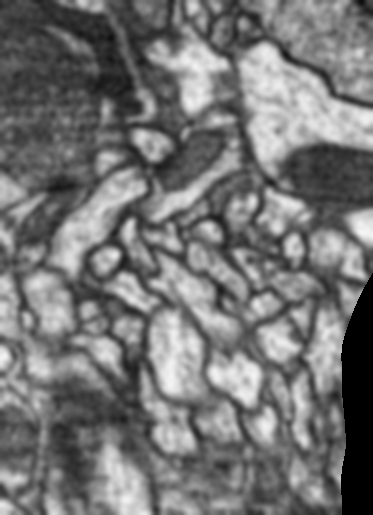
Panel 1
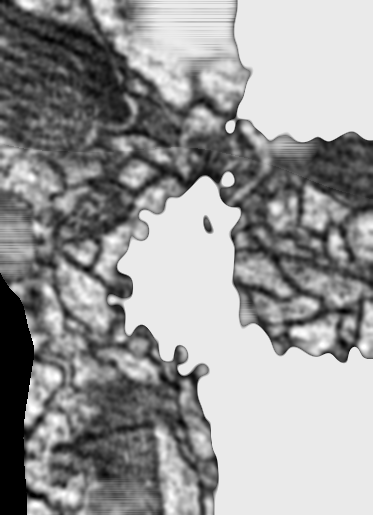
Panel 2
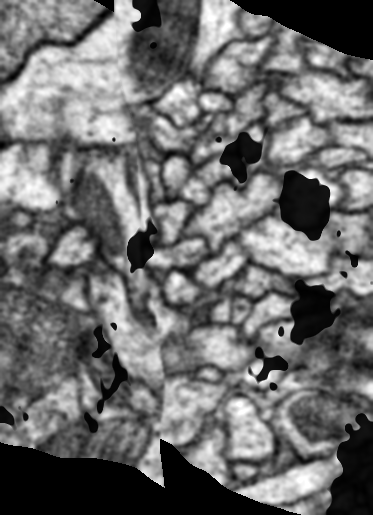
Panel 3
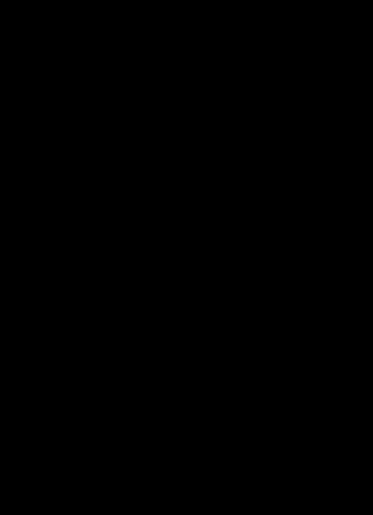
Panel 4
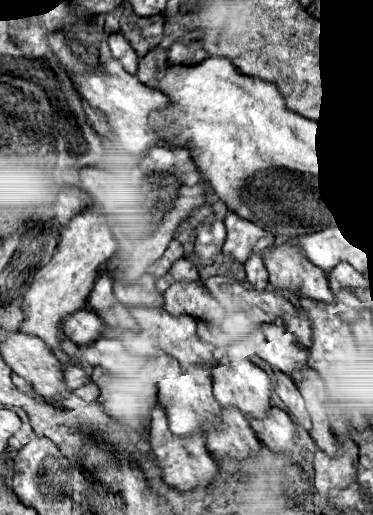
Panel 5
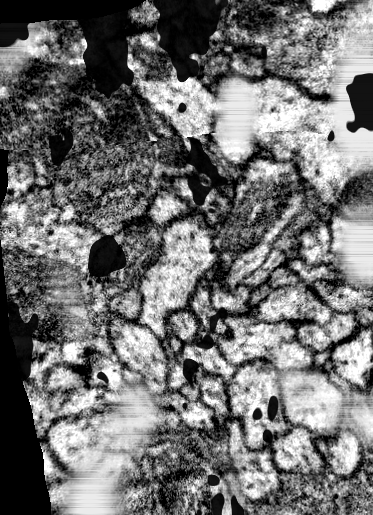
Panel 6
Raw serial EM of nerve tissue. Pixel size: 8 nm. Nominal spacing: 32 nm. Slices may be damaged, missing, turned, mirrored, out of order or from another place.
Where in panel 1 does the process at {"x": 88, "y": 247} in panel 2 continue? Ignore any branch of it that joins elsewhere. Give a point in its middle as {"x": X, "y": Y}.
{"x": 31, "y": 254}

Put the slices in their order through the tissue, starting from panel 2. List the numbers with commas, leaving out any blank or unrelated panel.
2, 6, 5, 1, 3

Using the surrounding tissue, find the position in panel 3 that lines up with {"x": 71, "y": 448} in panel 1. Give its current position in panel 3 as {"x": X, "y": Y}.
{"x": 351, "y": 368}

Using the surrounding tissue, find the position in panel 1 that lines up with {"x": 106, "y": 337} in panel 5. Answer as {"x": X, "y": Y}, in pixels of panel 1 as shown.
{"x": 124, "y": 268}

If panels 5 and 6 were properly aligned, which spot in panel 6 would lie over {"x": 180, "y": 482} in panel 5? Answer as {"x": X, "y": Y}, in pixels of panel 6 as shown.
{"x": 255, "y": 498}

